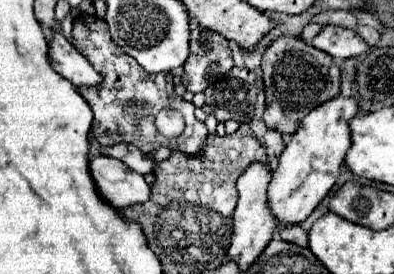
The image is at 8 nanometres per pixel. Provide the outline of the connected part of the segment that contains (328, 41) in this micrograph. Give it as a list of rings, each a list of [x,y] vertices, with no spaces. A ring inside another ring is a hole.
[[[334,25],[324,27],[322,33],[312,39],[312,45],[316,49],[322,49],[324,53],[328,53],[334,59],[358,57],[358,55],[364,55],[370,49],[366,45],[366,41],[354,29],[334,27]]]

